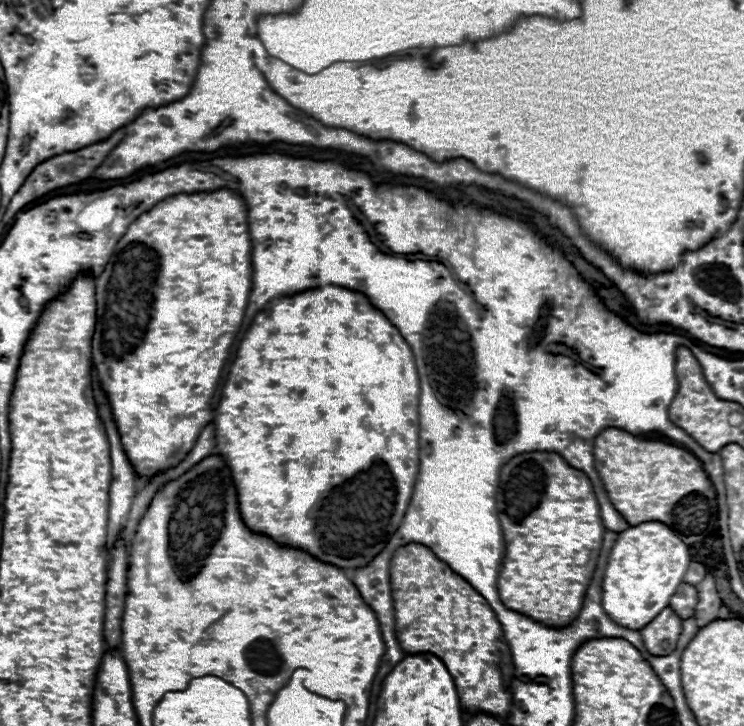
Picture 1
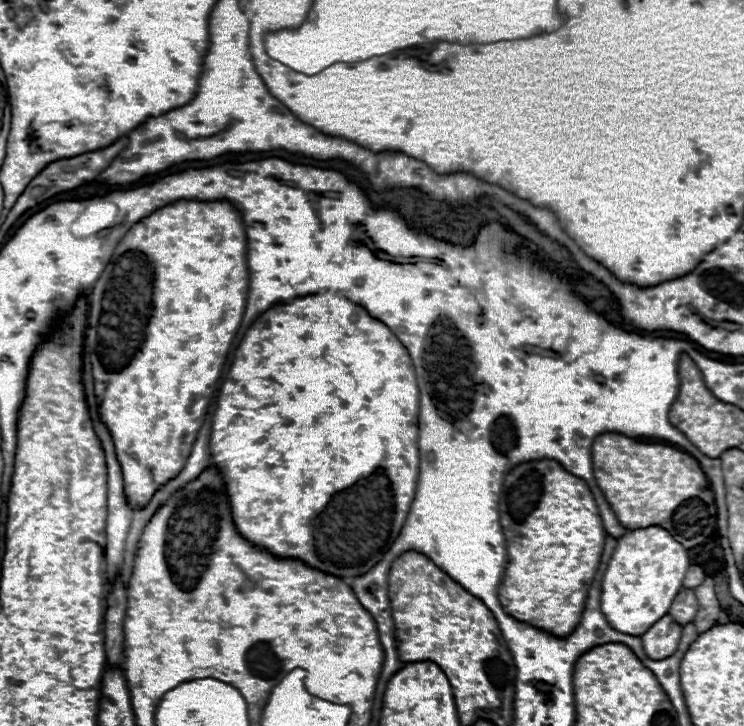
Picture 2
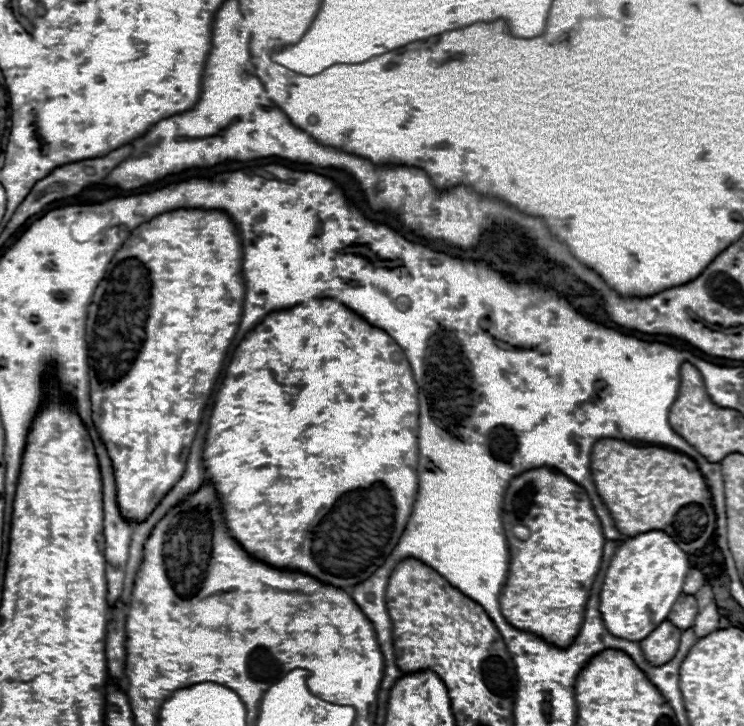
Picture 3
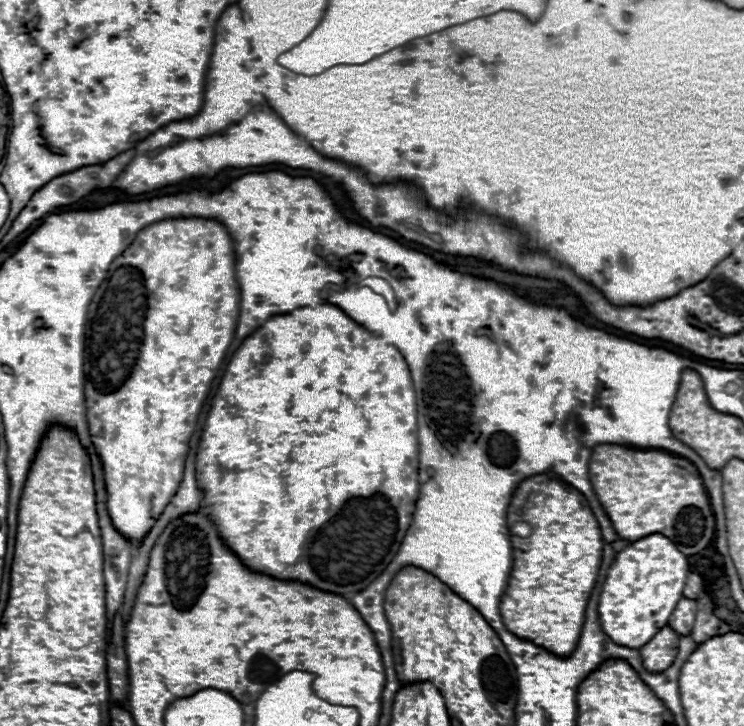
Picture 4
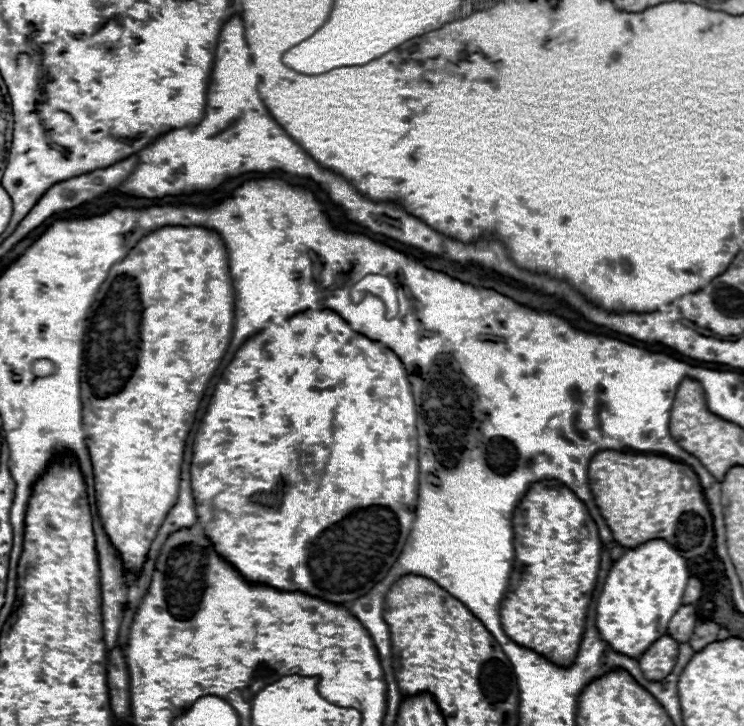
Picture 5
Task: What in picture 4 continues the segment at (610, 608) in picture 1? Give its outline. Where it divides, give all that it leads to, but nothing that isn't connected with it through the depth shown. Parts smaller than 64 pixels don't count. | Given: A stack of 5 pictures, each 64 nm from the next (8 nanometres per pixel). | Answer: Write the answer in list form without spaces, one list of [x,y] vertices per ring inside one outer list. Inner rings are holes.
[[[650,534],[630,542],[620,550],[608,568],[606,582],[598,602],[598,618],[602,630],[620,646],[642,648],[660,628],[668,624],[688,578],[688,560],[662,534]]]

